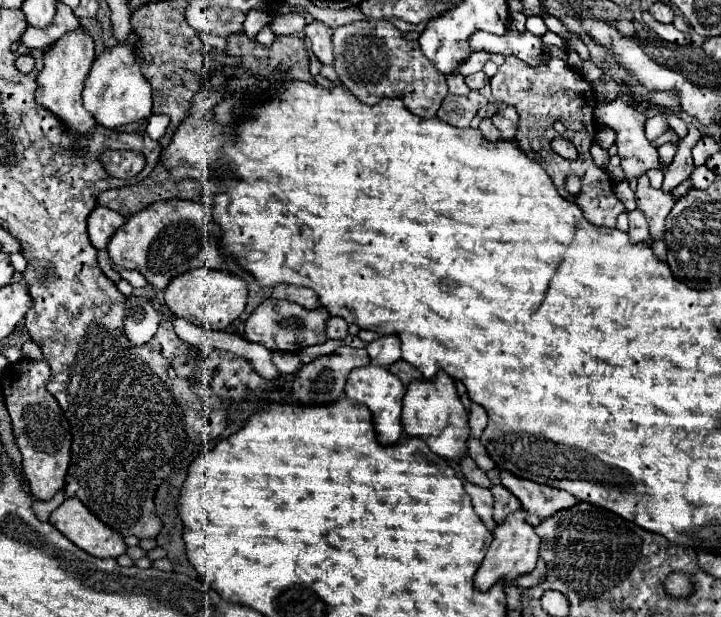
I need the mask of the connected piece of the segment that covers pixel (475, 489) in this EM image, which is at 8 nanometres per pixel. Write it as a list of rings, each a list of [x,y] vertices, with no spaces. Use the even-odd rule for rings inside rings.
[[[465,483],[465,491],[473,501],[475,513],[481,517],[481,521],[487,525],[487,529],[495,527],[495,521],[491,517],[491,507],[493,507],[493,495],[487,487],[479,487],[475,483]]]

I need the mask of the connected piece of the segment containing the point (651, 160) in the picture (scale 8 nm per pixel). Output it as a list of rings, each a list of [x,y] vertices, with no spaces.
[[[617,83],[619,87],[619,95],[609,101],[609,103],[603,103],[601,107],[595,109],[595,119],[605,123],[607,127],[611,127],[617,135],[617,155],[621,157],[621,167],[625,171],[625,177],[639,177],[641,173],[649,171],[649,169],[667,169],[667,165],[661,163],[659,159],[659,153],[657,149],[647,141],[645,137],[645,121],[647,121],[647,109],[639,109],[639,101],[633,97],[631,89],[627,83]]]

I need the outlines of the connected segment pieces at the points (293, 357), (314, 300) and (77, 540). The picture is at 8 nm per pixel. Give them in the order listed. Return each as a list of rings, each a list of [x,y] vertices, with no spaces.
[[[273,351],[271,361],[273,361],[273,365],[277,367],[277,371],[281,375],[291,375],[301,365],[301,359],[299,359],[297,353],[285,353],[285,351]]]
[[[277,285],[273,289],[273,295],[275,299],[289,299],[289,301],[295,301],[299,305],[303,305],[305,309],[319,309],[321,303],[319,303],[319,297],[315,291],[307,289],[307,287],[297,287],[297,285]]]
[[[75,497],[65,499],[63,505],[51,513],[49,523],[59,527],[65,537],[95,557],[119,557],[127,551],[123,535],[99,521]]]

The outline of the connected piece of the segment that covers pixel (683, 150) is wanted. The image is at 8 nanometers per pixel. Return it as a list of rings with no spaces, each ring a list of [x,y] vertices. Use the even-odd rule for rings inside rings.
[[[694,125],[688,126],[687,137],[683,137],[677,145],[677,153],[673,163],[669,165],[669,169],[665,171],[665,181],[663,181],[663,191],[673,191],[679,183],[683,183],[691,171],[693,171],[693,159],[691,159],[691,151],[695,143],[701,139],[702,135]]]

